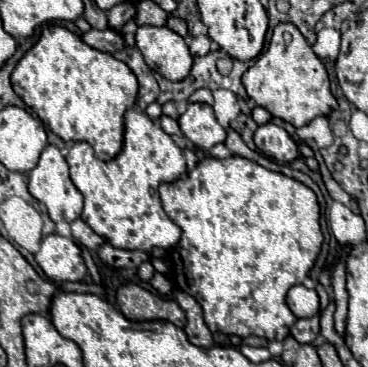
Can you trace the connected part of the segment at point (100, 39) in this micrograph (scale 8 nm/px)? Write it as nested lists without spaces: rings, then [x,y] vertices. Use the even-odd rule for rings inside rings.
[[[107,28],[107,30],[89,30],[89,32],[85,32],[81,36],[81,40],[91,48],[101,50],[101,52],[109,52],[109,54],[113,54],[113,52],[123,48],[121,34],[117,34],[111,28]]]

